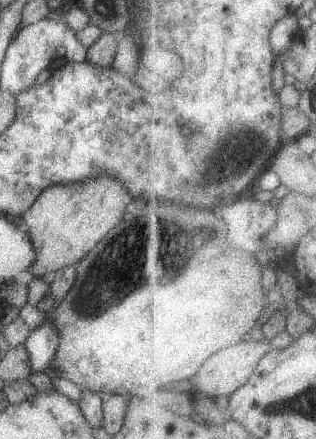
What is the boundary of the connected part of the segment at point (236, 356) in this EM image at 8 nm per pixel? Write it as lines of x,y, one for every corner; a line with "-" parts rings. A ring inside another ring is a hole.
244,340
244,342
240,342
232,348
226,348
222,352
218,352
216,356
212,356
210,362
206,362
202,366
202,372
198,372
198,376
194,376
194,384
200,388
202,394
210,394
214,398
231,396
233,392
239,391
250,382
261,360
272,349
274,349
274,346
270,342
256,342
256,340

